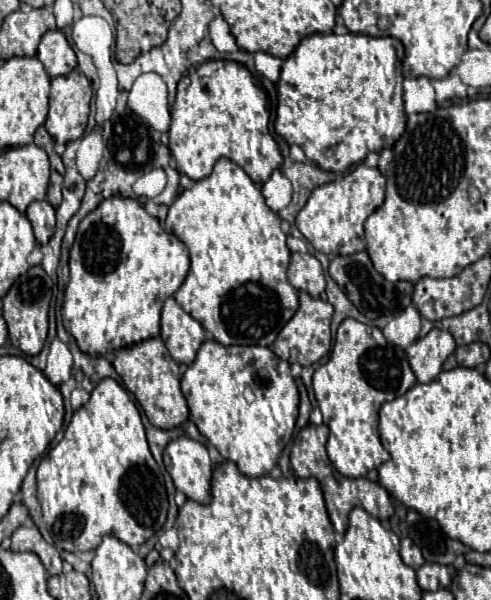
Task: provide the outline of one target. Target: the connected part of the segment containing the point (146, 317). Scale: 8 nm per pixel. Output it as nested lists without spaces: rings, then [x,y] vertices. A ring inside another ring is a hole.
[[[111,197],[111,199],[105,199],[95,211],[91,211],[81,223],[79,223],[79,229],[77,229],[77,237],[75,237],[75,243],[71,247],[71,257],[69,257],[69,283],[67,283],[67,289],[65,289],[65,301],[63,301],[63,309],[61,309],[61,317],[63,317],[63,327],[67,329],[69,335],[73,335],[73,339],[77,341],[79,349],[91,357],[99,357],[99,355],[107,355],[107,353],[115,353],[117,349],[123,349],[125,345],[135,345],[137,341],[145,341],[145,337],[157,337],[159,335],[159,313],[161,313],[161,307],[165,303],[167,297],[173,297],[177,293],[177,289],[181,287],[181,283],[185,281],[187,277],[187,271],[189,271],[189,251],[187,247],[175,237],[175,235],[169,235],[163,231],[163,227],[159,225],[159,221],[155,217],[151,217],[139,201],[135,199],[121,199],[121,197]]]

